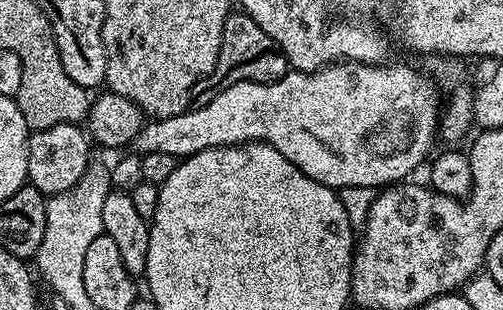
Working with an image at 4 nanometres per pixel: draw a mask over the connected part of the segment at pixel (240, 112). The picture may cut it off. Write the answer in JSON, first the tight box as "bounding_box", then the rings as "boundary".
{"bounding_box":[131,62,439,190],"boundary":[[[338,62],[318,72],[290,70],[269,84],[235,82],[214,94],[207,103],[190,107],[183,114],[162,120],[150,119],[139,130],[131,148],[137,154],[160,152],[184,158],[208,148],[260,142],[270,144],[287,162],[303,170],[303,174],[334,190],[351,186],[377,190],[405,182],[434,151],[433,139],[436,141],[439,136],[438,85],[405,64],[388,64]]]}

